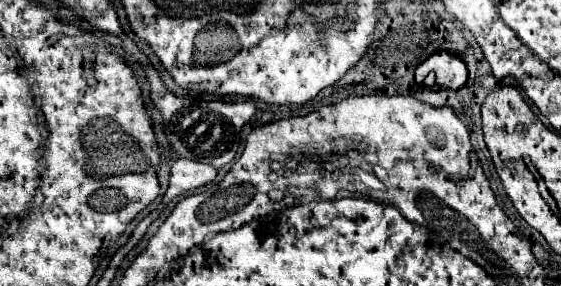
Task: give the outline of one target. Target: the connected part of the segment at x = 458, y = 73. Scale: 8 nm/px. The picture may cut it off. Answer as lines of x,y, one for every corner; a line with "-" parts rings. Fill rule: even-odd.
437,51
427,61
423,61
415,71
415,81
423,85
425,77
433,73
435,83
431,89
461,89
467,81
465,61
449,51

